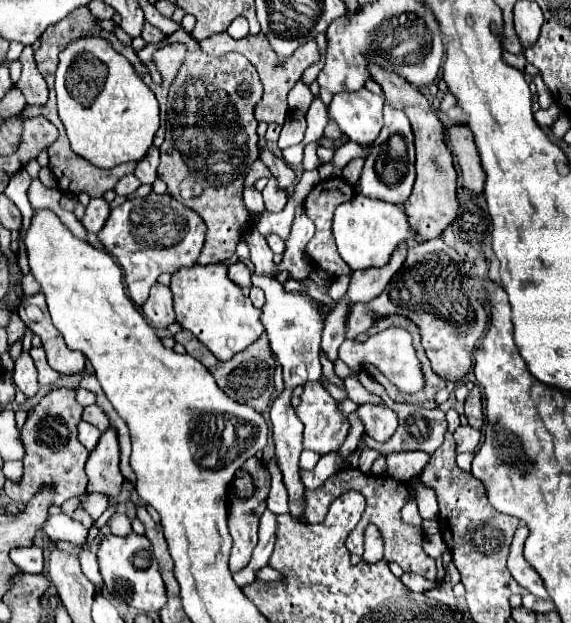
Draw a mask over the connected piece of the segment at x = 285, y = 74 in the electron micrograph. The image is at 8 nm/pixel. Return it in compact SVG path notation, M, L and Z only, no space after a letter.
M226 31L224 33L216 33L204 41L200 41L202 49L210 55L222 55L222 53L228 53L228 51L238 51L242 53L258 71L260 75L260 81L264 85L264 97L262 97L262 103L256 103L254 107L254 115L258 121L266 121L266 123L278 123L278 125L284 125L286 117L288 117L288 103L286 103L286 95L288 91L298 83L300 75L304 73L304 69L312 63L316 63L316 59L320 59L320 51L318 51L318 45L314 39L310 39L308 43L300 45L292 57L288 57L284 63L276 63L276 53L272 51L272 45L268 43L268 39L258 33L258 35L246 35L242 39L234 39L230 37Z

